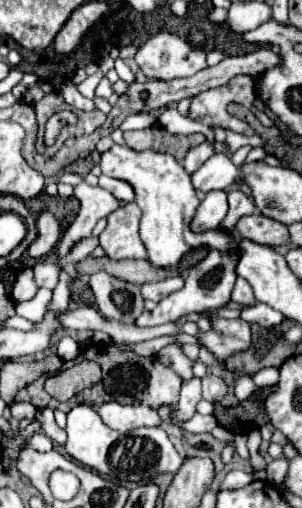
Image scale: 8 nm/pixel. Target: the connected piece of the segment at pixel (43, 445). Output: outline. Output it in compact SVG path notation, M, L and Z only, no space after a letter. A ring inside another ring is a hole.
M35 432L31 438L27 438L27 440L21 442L21 448L25 448L25 446L29 446L29 448L33 448L37 452L49 452L53 448L53 442L43 432Z

